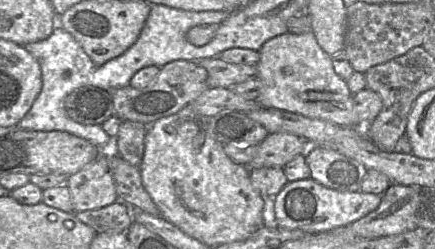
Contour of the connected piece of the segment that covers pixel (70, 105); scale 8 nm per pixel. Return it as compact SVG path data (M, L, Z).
M83 86L68 94L63 107L67 115L83 125L101 125L114 114L110 91Z

